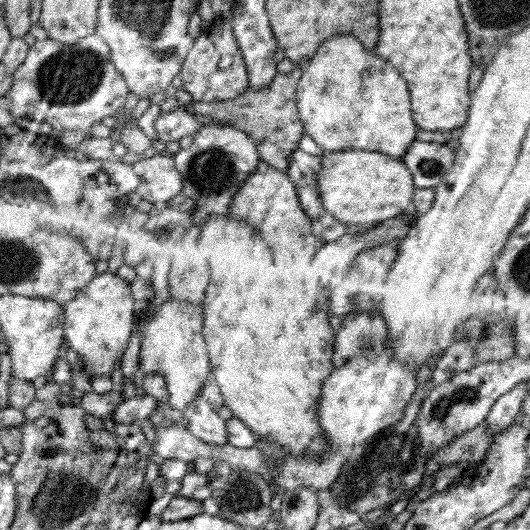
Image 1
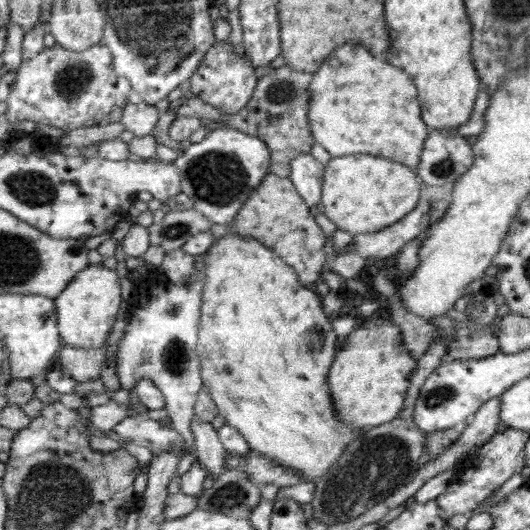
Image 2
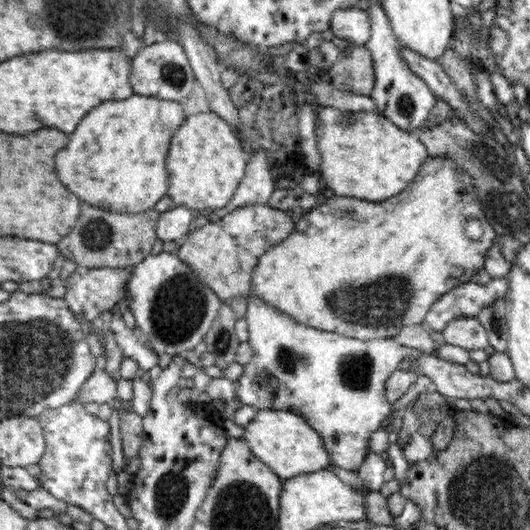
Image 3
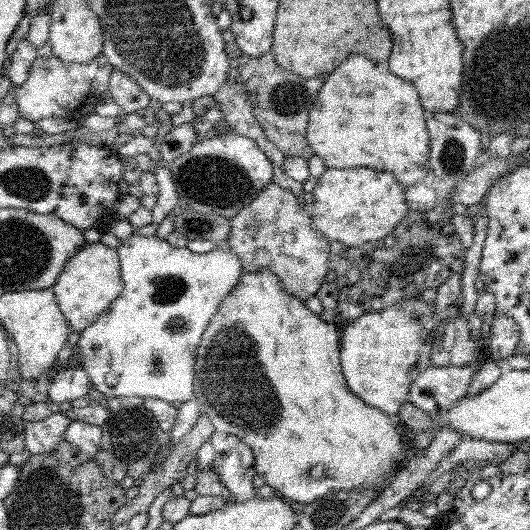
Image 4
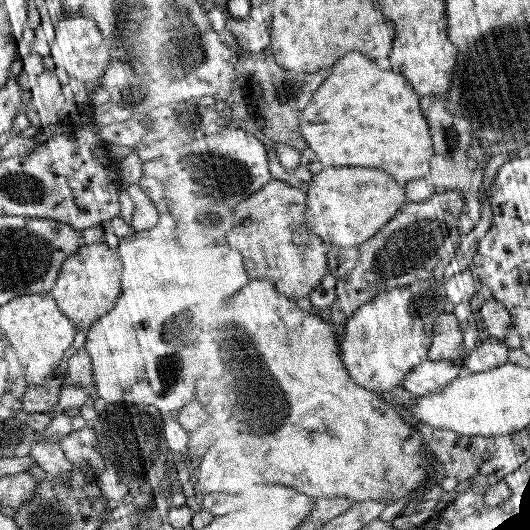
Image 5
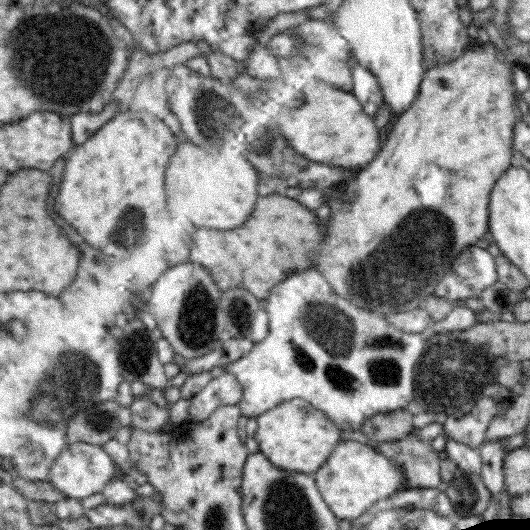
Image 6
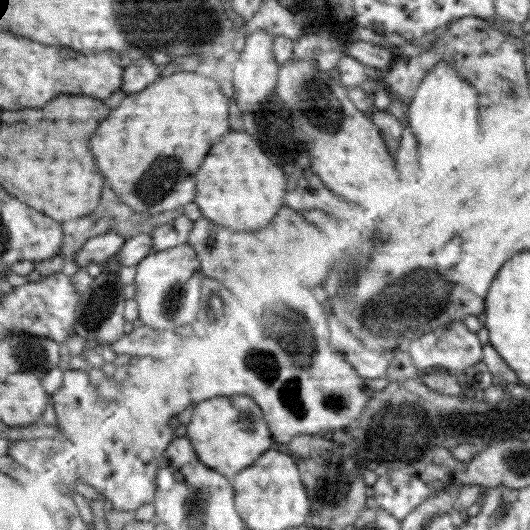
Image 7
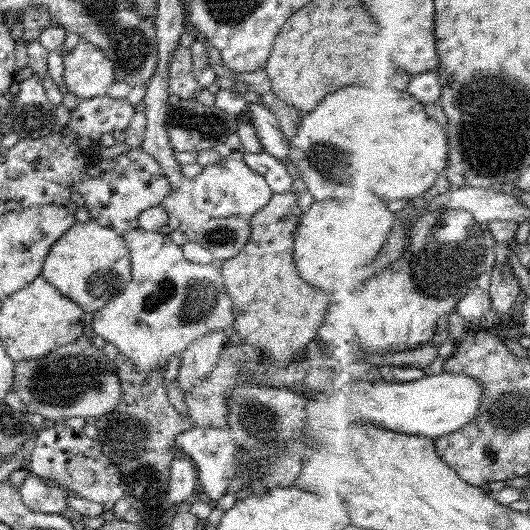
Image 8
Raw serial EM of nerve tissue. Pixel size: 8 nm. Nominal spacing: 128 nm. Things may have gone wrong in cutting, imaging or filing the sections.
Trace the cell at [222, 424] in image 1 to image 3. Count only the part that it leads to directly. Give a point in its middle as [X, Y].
[467, 332]

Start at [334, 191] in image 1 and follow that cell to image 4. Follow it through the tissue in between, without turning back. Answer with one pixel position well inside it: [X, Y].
[357, 206]

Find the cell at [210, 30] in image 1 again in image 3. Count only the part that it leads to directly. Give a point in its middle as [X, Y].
[89, 291]

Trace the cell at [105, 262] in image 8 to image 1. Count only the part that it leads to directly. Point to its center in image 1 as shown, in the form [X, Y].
[99, 323]

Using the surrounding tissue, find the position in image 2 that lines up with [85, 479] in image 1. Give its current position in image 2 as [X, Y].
[77, 478]

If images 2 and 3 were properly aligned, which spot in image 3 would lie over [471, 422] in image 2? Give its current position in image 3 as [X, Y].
[434, 69]

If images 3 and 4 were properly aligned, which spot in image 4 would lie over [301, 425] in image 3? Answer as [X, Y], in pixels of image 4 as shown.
[107, 310]

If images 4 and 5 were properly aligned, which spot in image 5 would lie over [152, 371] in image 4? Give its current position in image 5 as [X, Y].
[154, 379]

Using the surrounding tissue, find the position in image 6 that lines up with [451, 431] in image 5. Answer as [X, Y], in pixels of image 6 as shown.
[417, 50]

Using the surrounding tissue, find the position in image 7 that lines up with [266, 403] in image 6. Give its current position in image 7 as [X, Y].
[216, 393]

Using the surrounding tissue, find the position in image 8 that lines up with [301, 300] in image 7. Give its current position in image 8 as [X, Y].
[231, 313]

